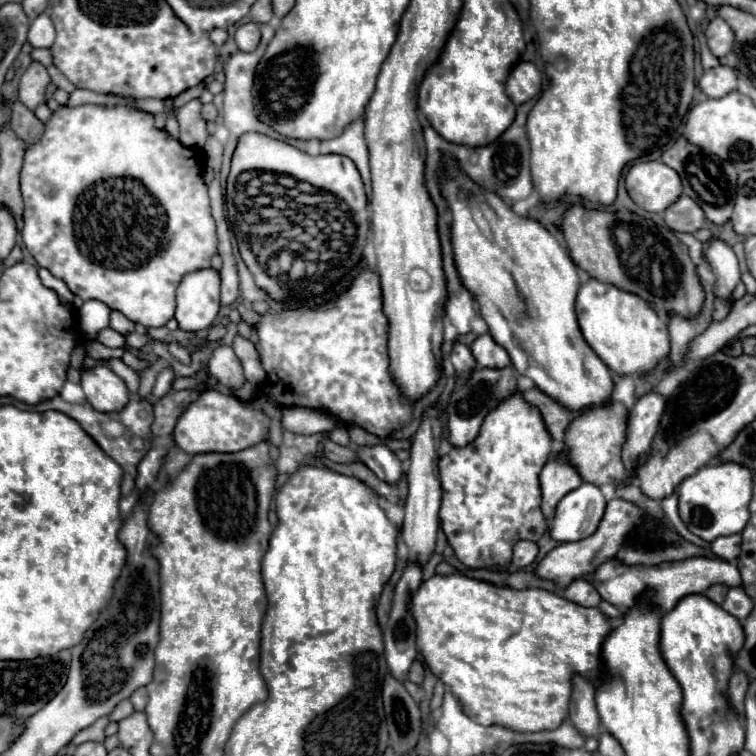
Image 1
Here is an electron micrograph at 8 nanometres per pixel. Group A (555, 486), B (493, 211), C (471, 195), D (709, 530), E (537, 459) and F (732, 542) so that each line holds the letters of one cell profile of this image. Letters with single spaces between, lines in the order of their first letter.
A
B C
D
E
F

